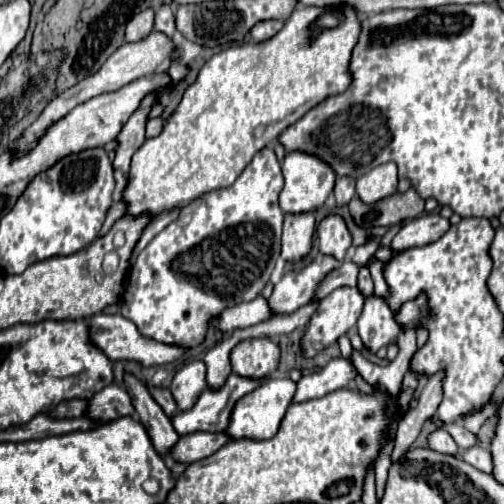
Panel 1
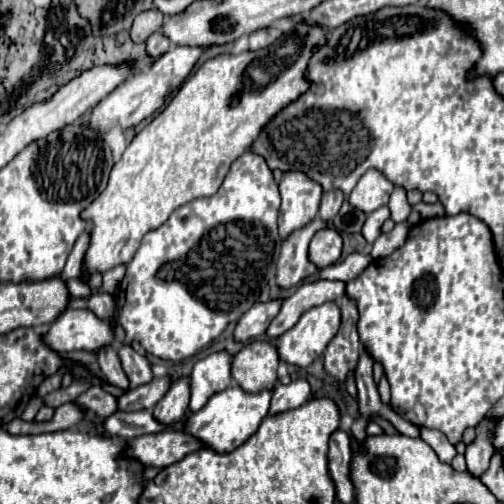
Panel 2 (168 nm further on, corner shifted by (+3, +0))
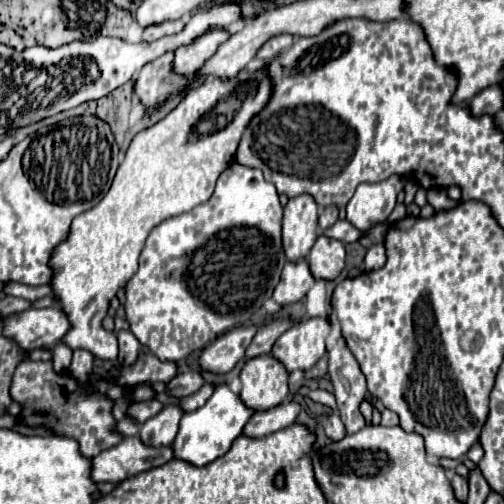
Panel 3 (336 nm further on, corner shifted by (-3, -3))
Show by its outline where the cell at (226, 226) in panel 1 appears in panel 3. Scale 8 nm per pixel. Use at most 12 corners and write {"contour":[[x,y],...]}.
{"contour":[[234,162],[150,232],[126,318],[160,360],[248,322],[282,204]]}

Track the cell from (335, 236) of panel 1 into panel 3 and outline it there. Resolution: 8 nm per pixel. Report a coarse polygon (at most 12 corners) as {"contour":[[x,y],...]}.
{"contour":[[320,236],[308,254],[316,280],[344,268],[344,244]]}

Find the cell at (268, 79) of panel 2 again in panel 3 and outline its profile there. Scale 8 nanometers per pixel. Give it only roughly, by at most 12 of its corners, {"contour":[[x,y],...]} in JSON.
{"contour":[[208,78],[134,136],[52,254],[66,346],[102,328],[154,226],[210,200],[274,86]]}

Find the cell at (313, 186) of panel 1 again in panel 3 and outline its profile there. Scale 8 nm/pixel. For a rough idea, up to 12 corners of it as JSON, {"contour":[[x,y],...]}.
{"contour":[[288,200],[282,224],[288,260],[304,260],[318,238],[318,204]]}

